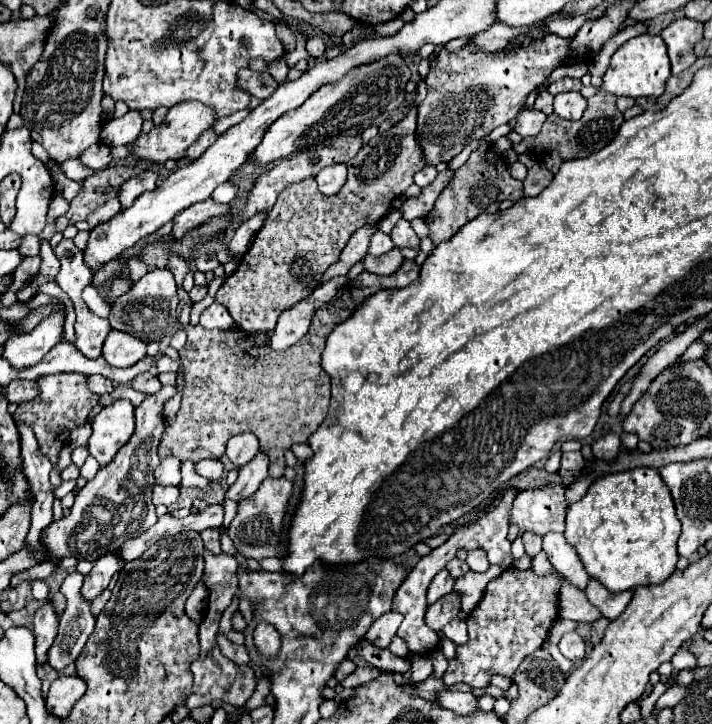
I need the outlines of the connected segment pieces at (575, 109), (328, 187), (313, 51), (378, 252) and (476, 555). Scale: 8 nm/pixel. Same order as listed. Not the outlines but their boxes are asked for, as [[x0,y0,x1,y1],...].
[[554,92,586,120],[316,164,346,196],[306,36,326,58],[370,230,394,256],[466,550,490,572]]

